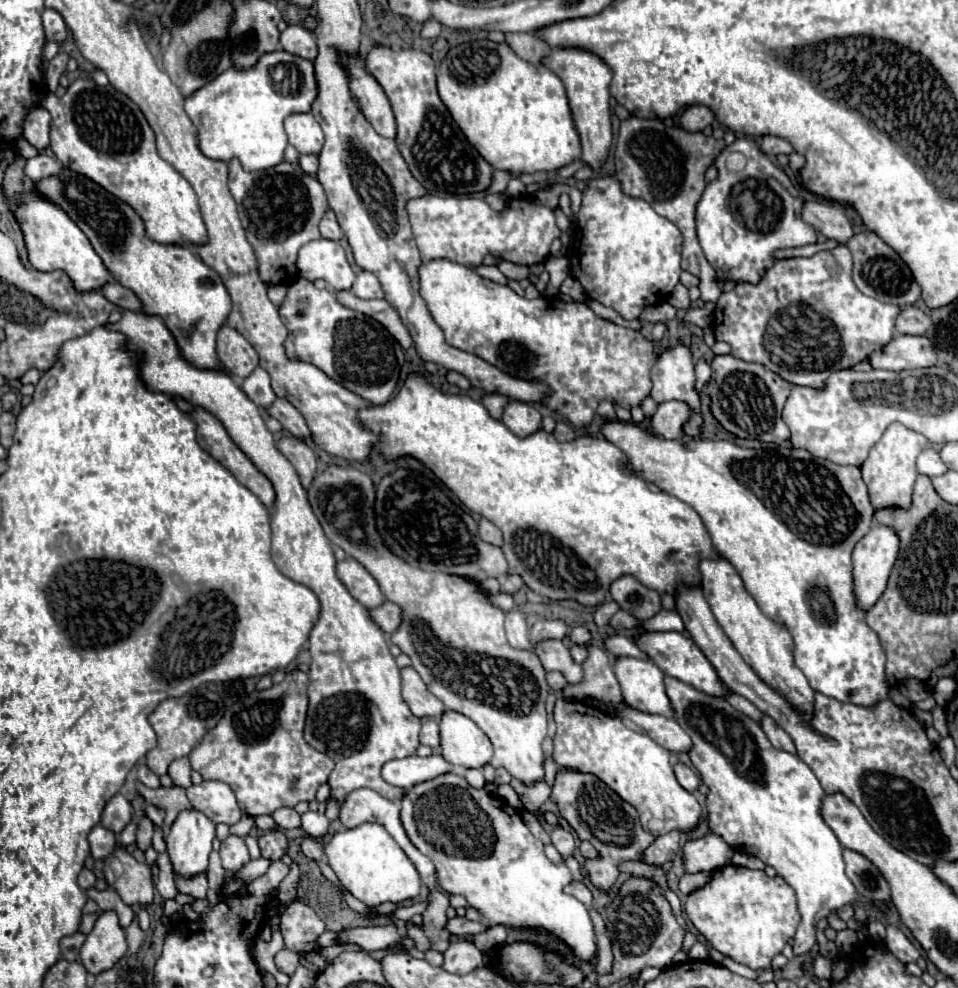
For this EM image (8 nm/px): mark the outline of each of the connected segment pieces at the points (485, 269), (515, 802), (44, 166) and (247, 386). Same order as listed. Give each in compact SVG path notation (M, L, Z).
M479 264L479 266L471 266L471 270L475 270L479 276L483 276L483 278L487 278L487 280L493 280L493 282L507 282L507 278L499 272L499 268L497 266L485 266L485 264Z
M503 784L498 787L498 797L504 800L509 806L516 810L523 810L523 804L518 795L509 784Z
M37 154L35 158L29 158L27 168L25 168L27 176L35 182L41 178L47 178L47 176L55 176L55 174L59 174L59 170L61 170L61 164L47 154Z
M257 366L245 380L243 380L243 386L245 394L261 408L267 408L271 406L271 402L277 398L275 392L271 390L271 384L269 384L269 374L265 368Z

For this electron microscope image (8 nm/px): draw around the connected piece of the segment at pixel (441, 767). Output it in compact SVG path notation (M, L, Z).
M433 754L427 758L421 756L407 756L401 760L391 760L383 766L383 780L399 786L399 788L413 788L415 784L433 780L441 774L453 772L453 764L447 762L441 754Z

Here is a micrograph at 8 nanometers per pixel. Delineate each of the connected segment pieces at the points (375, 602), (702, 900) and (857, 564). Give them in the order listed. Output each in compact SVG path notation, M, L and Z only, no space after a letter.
M345 558L337 562L335 572L343 586L347 586L349 594L359 600L365 608L375 608L385 602L385 596L379 590L379 584L375 578L353 558Z
M735 864L717 868L705 886L691 892L685 902L685 912L715 950L753 970L771 966L773 956L795 936L801 920L795 892L781 876L769 878L763 870Z
M873 524L871 532L859 540L859 544L853 550L853 576L855 576L855 598L859 600L859 604L869 610L879 596L885 592L891 568L897 560L899 554L899 536L893 528L883 526L883 524Z

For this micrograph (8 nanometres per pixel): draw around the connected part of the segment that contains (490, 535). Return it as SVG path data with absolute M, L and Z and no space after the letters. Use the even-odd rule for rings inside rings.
M481 518L479 520L479 538L487 544L493 544L493 546L501 546L503 544L503 536L499 532L499 528L495 524L491 524L487 518Z

